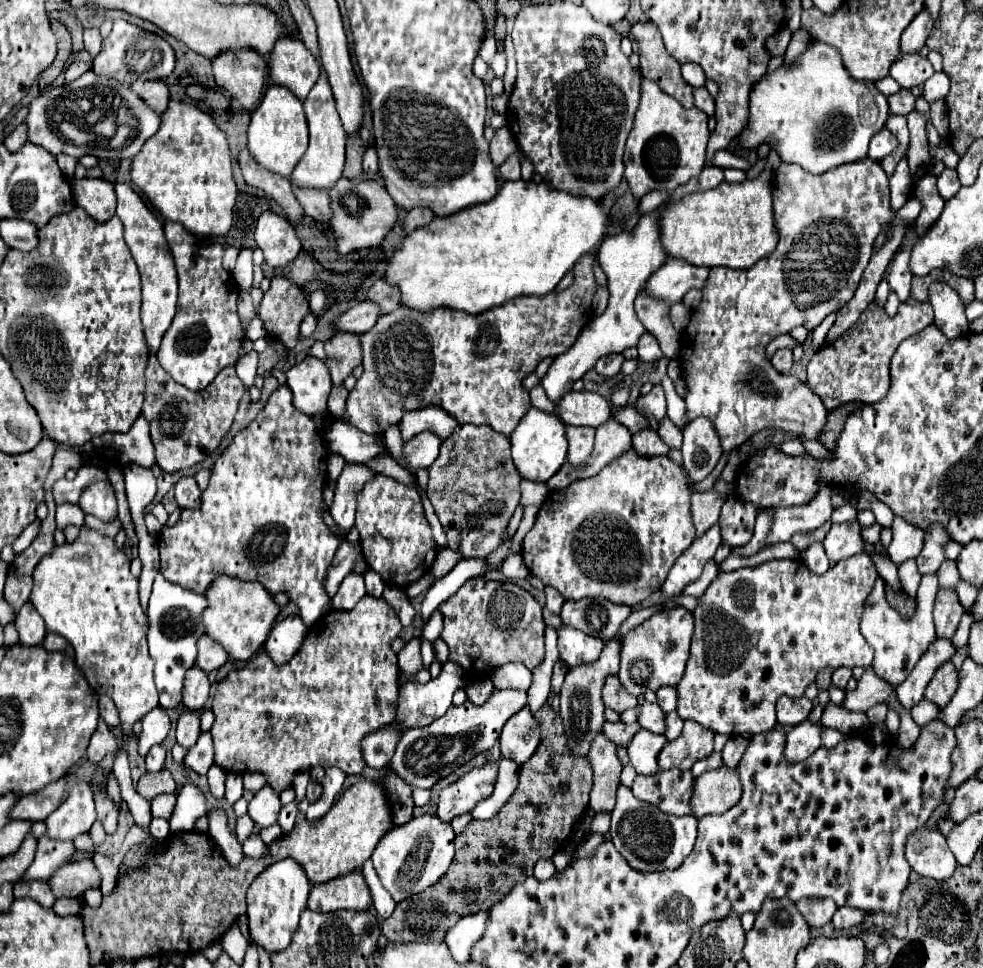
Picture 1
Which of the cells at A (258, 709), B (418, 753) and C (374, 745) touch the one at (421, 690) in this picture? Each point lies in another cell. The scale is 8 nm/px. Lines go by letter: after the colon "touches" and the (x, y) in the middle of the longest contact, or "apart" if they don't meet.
A: touches (396, 703)
B: touches (431, 721)
C: touches (399, 727)

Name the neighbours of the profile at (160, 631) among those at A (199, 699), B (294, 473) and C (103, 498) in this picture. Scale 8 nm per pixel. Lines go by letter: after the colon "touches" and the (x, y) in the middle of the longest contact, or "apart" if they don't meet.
A: touches (182, 684)
B: touches (180, 585)
C: apart

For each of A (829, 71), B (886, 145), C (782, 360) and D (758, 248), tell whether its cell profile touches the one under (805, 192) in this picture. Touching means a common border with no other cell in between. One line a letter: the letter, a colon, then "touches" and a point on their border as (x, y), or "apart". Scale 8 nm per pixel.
A: touches (822, 172)
B: touches (873, 159)
C: touches (776, 369)
D: touches (775, 224)

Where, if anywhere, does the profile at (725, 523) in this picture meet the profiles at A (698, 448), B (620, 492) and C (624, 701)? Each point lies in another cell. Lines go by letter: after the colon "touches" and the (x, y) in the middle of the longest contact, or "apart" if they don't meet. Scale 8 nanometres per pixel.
A: apart
B: apart
C: apart

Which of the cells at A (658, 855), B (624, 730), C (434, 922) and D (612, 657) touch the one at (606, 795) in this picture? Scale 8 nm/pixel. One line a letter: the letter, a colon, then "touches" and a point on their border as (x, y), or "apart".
A: touches (615, 797)
B: touches (609, 739)
C: touches (591, 780)
D: touches (592, 742)

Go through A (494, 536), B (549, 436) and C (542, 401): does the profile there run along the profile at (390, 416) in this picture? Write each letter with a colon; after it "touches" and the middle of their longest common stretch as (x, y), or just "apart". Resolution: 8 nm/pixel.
A: touches (488, 425)
B: touches (519, 421)
C: touches (529, 398)

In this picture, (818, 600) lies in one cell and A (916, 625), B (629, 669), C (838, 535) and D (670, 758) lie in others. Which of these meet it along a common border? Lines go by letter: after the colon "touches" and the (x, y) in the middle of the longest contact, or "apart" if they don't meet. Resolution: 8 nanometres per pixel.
A: touches (860, 622)
B: touches (689, 649)
C: touches (848, 557)
D: touches (701, 724)

